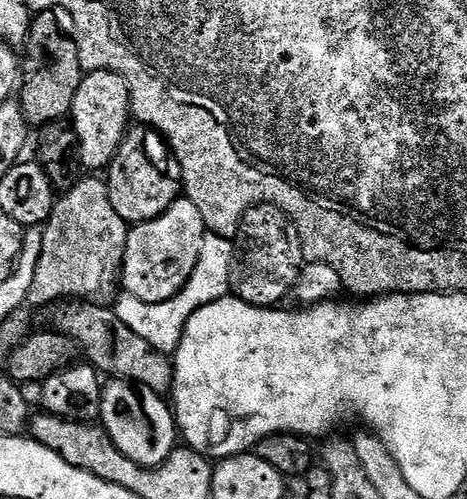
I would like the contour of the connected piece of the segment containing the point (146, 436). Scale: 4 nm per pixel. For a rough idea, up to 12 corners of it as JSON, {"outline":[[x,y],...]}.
{"outline":[[105,382],[100,424],[132,463],[164,463],[180,441],[167,398]]}

